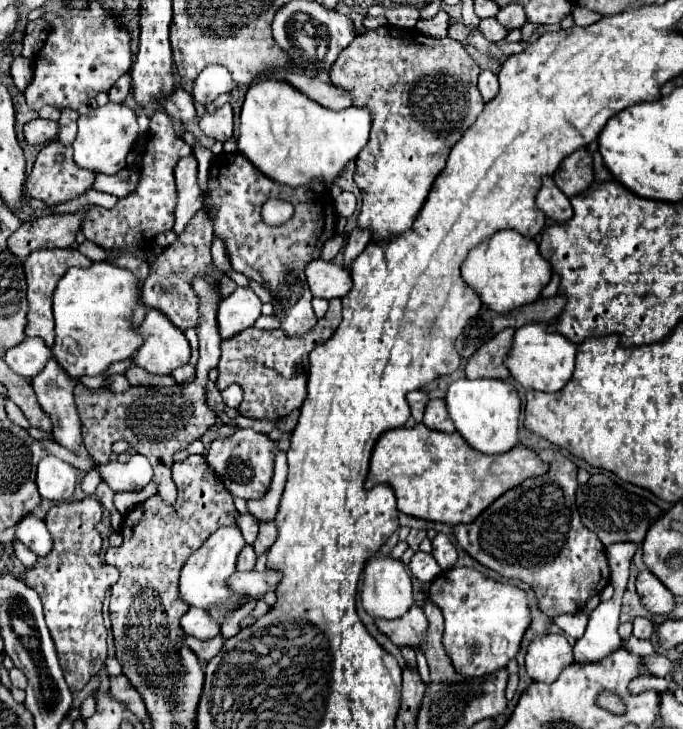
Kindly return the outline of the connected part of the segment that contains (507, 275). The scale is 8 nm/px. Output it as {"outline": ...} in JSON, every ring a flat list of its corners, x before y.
{"outline":[[498,231,490,241,472,249,462,265,462,277,472,287,480,301,494,313,510,313,518,307,534,303,552,275,550,263,538,253,538,245,532,239,518,235,516,231]]}

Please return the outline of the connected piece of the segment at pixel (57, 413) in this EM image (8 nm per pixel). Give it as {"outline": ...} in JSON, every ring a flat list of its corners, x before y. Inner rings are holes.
{"outline":[[54,355,48,357,46,367,32,379,34,391,36,391,36,395,38,395,38,403,40,403,40,405,44,407,44,411,54,419,52,435,54,435,56,443,78,455,78,451,80,451,80,447,82,447,82,425,80,425,78,413,76,413,76,405,74,405,74,397,72,397,72,391,74,391,74,385,76,385,76,383,78,383,78,381,72,379,72,377,60,367,60,363,54,359]]}

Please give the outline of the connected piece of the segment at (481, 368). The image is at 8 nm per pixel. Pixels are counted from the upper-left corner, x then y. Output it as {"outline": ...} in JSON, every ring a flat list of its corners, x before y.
{"outline":[[514,329,500,331,494,339,484,343,466,363,466,377,494,377,494,379,508,379,510,371,504,365,504,359,510,355,512,349,512,335]]}

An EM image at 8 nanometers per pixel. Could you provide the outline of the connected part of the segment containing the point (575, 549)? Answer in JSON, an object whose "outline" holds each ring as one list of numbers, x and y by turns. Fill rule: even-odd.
{"outline":[[546,449,538,451,538,455,550,463,546,475,526,479,516,489,504,493,476,521,456,525,454,537,484,567,528,583,548,617,562,613,574,615,584,607,588,597,598,595,610,583,606,551,600,539,580,521,574,501,578,467,560,451]]}

